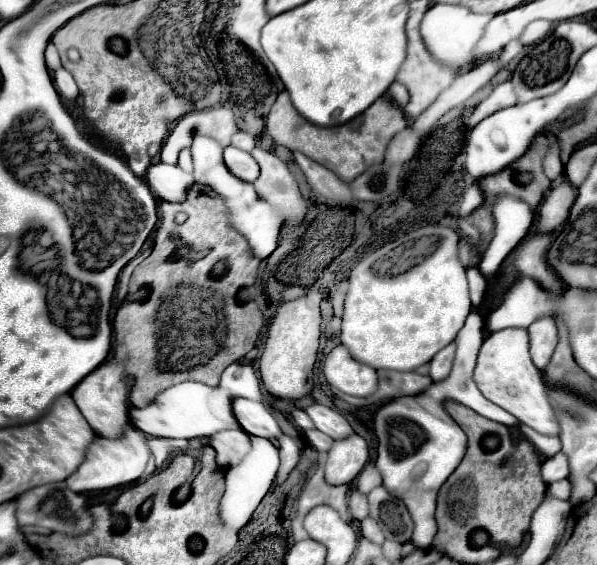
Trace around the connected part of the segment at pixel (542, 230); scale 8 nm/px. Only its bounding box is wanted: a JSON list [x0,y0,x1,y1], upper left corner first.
[535,180,577,234]

